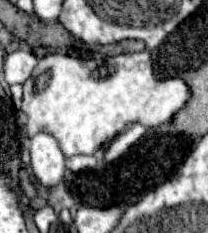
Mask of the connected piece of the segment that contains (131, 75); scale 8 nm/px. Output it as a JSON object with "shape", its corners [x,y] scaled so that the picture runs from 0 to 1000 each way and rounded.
{"shape":[[[712,223],[567,232],[500,258],[385,258],[308,232],[231,232],[183,266],[115,361],[106,481],[125,489],[125,575],[240,567],[317,678],[452,661],[567,584],[615,532],[673,524],[750,549],[808,524],[913,421],[904,369],[865,335],[769,352],[731,309]]]}

